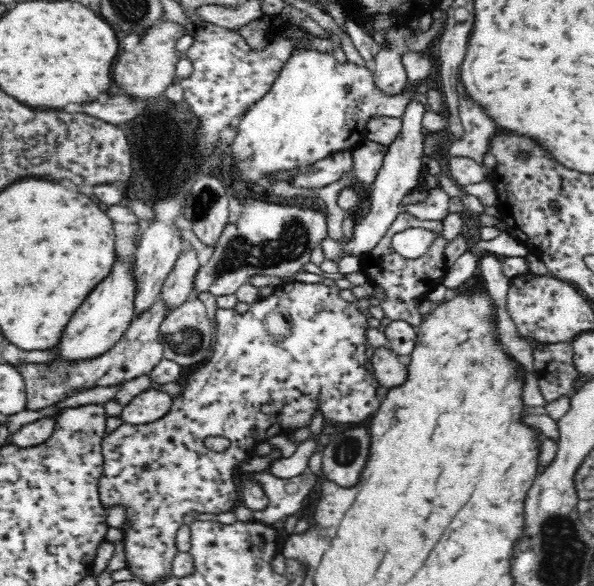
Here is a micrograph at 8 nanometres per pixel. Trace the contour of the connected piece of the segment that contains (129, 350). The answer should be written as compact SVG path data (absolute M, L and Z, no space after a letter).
M158 299L150 311L133 317L122 339L108 353L96 359L90 359L84 363L61 363L61 361L52 360L52 365L43 363L19 366L18 370L22 372L26 384L26 408L42 409L63 400L72 392L120 382L126 383L139 375L150 373L162 361L163 347L158 343L160 327L172 310L164 300Z

